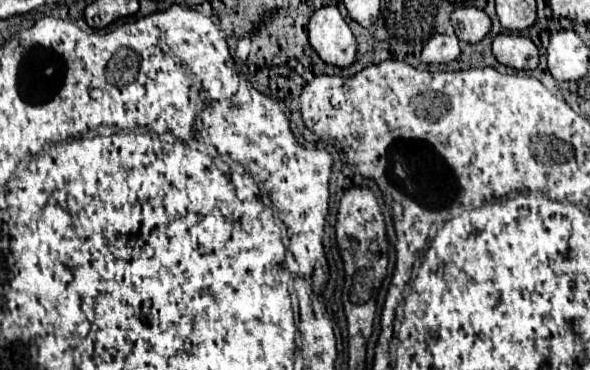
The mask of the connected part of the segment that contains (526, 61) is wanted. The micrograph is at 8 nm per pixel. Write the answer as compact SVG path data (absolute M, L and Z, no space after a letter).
M499 33L493 39L493 55L499 63L517 71L535 69L539 65L539 49L531 39L521 35Z

